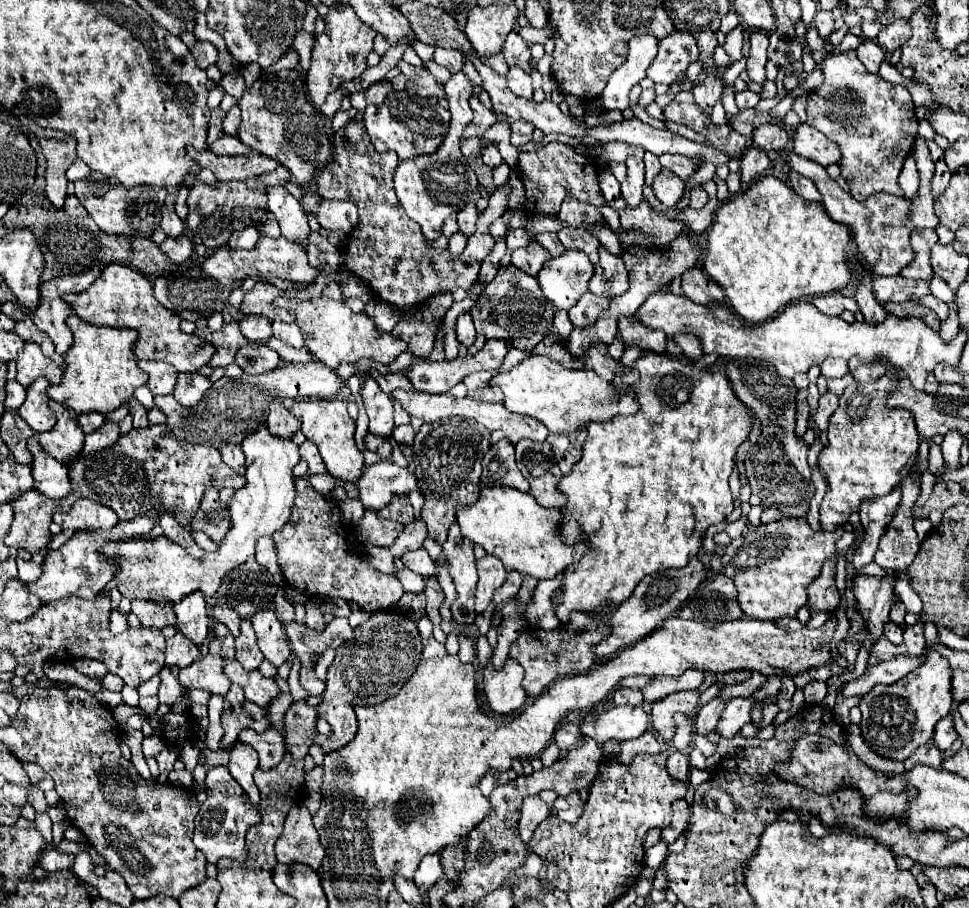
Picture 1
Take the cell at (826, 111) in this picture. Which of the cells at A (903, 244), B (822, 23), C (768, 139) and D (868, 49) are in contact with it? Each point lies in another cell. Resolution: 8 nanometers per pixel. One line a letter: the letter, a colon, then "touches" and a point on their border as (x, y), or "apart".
A: touches (873, 193)
B: apart
C: apart
D: touches (863, 64)

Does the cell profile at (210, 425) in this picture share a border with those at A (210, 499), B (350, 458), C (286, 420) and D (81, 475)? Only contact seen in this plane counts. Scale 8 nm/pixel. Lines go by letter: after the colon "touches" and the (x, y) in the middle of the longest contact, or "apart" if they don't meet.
A: apart
B: touches (322, 397)
C: touches (268, 408)
D: touches (173, 433)

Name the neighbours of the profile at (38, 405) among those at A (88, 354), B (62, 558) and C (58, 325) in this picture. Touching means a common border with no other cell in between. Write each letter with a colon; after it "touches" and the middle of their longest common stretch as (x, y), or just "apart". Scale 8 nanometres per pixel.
A: touches (46, 393)
B: apart
C: apart

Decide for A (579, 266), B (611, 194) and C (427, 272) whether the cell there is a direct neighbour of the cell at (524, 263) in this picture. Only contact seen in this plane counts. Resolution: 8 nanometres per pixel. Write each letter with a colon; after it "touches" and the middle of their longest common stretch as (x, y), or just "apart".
A: touches (542, 267)
B: apart
C: apart

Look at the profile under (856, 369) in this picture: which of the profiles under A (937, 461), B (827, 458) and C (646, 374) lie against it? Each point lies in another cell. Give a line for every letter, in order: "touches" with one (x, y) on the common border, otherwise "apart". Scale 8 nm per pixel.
A: apart
B: touches (876, 379)
C: apart

